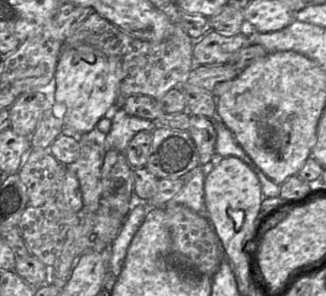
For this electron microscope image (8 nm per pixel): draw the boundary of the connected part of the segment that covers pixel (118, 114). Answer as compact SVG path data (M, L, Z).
M123 108L116 110L111 121L111 129L102 145L104 153L116 149L125 154L129 142L136 133L139 131L152 133L155 129L154 122L129 115Z

